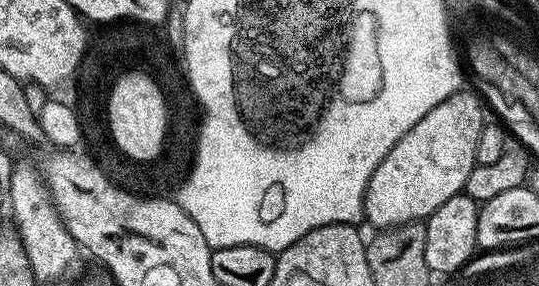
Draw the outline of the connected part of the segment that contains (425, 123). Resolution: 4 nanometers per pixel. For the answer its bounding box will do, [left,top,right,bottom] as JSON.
[364,90,486,230]

